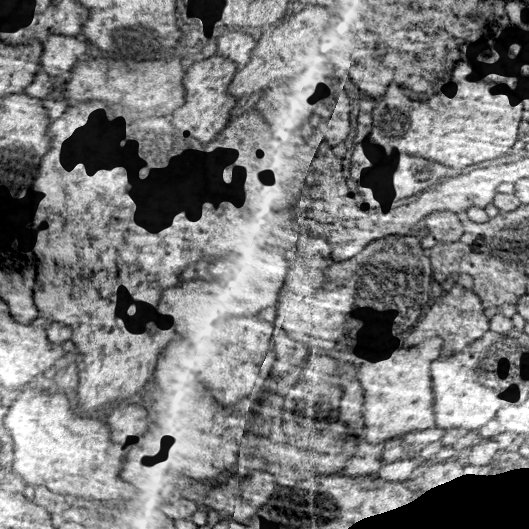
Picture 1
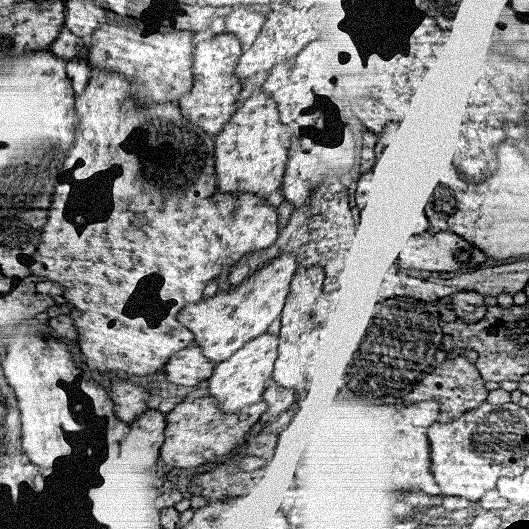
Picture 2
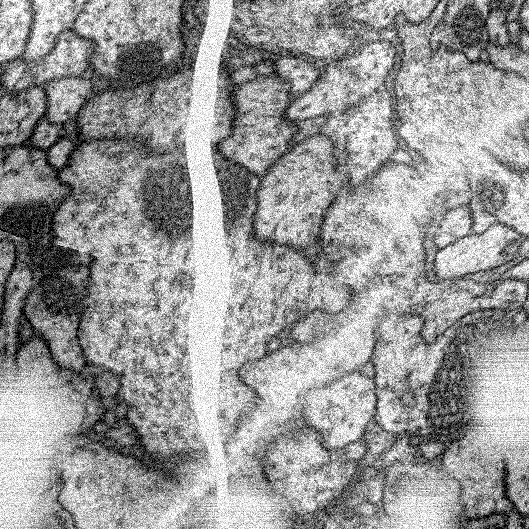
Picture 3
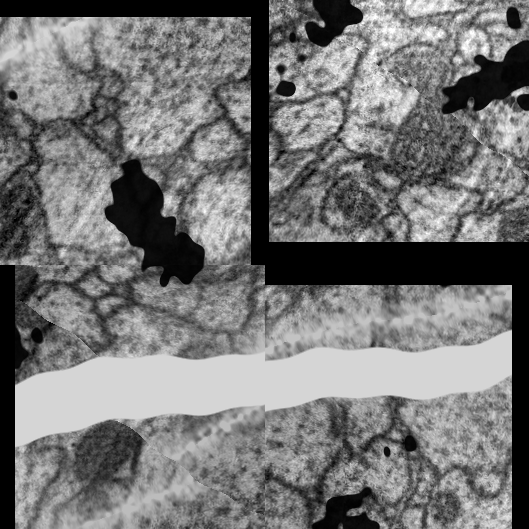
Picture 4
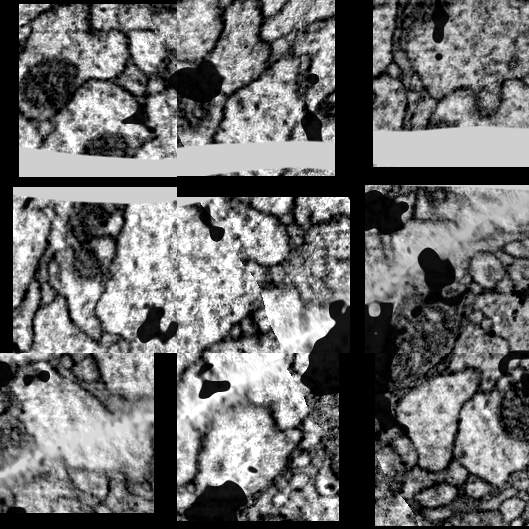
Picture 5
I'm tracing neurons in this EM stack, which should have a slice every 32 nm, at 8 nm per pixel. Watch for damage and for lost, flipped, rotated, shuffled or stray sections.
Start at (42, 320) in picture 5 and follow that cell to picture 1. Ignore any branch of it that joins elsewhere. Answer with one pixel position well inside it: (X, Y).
(19, 354)

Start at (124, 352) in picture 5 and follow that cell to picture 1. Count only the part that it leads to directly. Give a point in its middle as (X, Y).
(57, 333)

